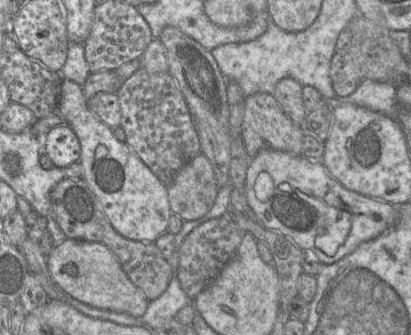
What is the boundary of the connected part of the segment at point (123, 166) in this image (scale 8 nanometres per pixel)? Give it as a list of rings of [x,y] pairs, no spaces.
[[[63,79],[58,110],[61,117],[77,135],[83,168],[83,180],[102,205],[113,229],[122,237],[154,243],[168,230],[172,215],[167,186],[162,184],[140,157],[127,145],[119,142],[108,127],[89,108],[82,86]]]

